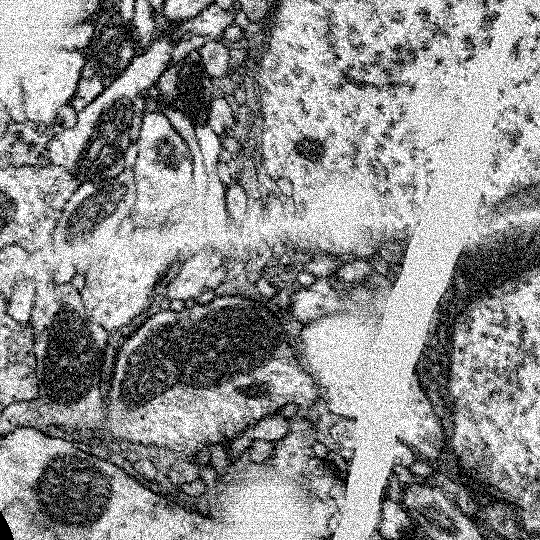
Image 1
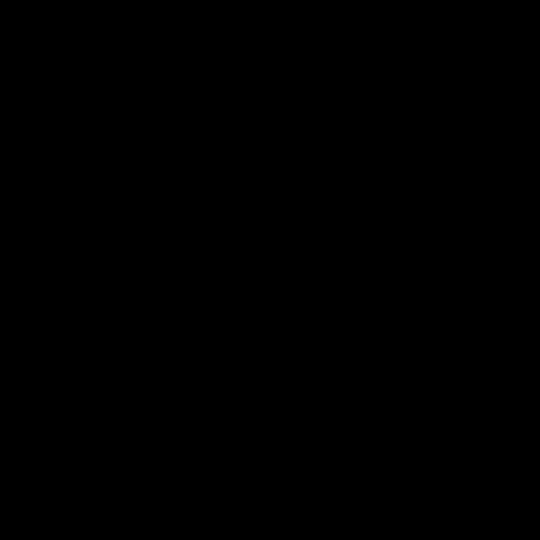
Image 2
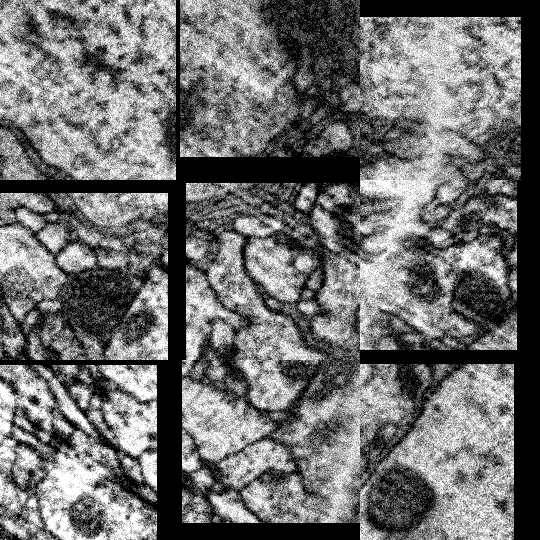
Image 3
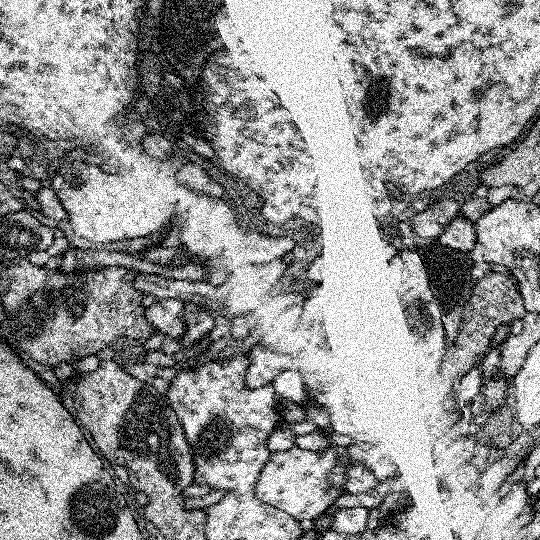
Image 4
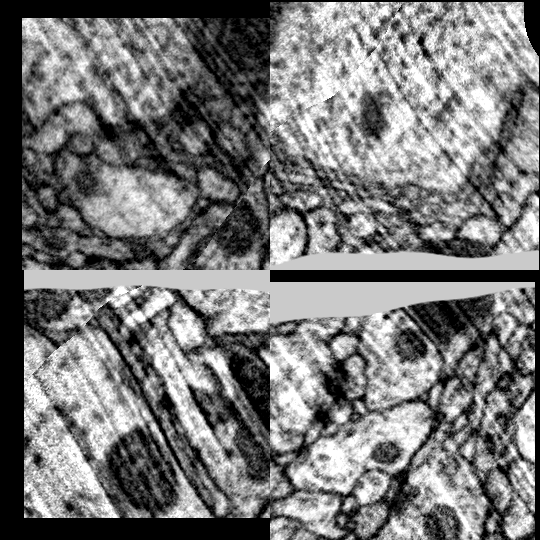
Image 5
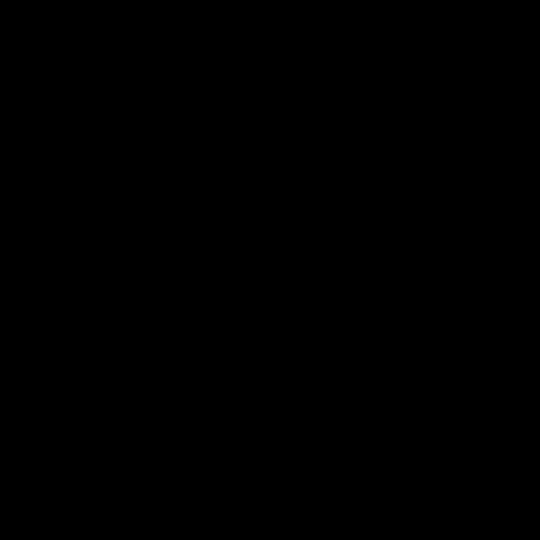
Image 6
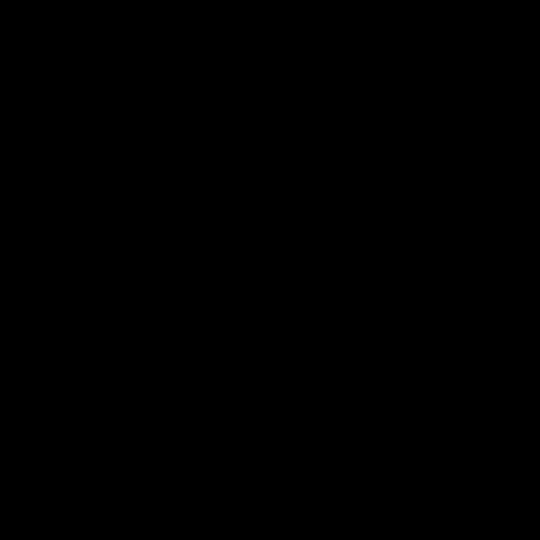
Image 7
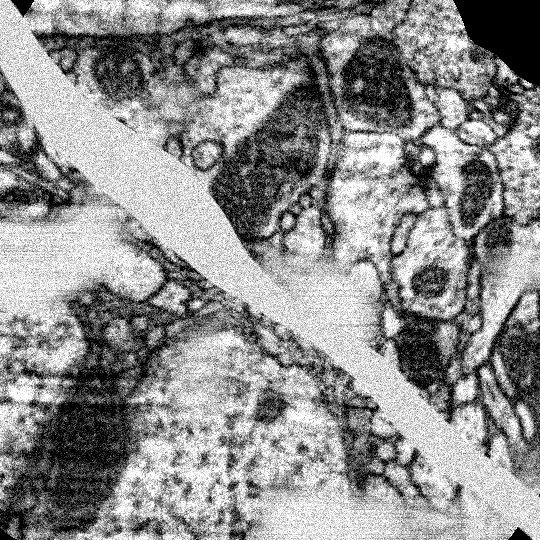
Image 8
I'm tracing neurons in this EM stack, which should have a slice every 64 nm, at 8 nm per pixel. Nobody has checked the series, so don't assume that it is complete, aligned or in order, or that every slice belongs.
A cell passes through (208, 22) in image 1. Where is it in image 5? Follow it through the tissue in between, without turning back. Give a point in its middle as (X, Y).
(508, 324)

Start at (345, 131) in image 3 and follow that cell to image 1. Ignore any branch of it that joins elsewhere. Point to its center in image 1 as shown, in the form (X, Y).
(320, 299)

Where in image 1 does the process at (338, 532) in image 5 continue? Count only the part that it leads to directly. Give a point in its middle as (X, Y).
(17, 305)

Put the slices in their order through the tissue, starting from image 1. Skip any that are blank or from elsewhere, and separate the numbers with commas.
1, 8, 5, 3, 4

